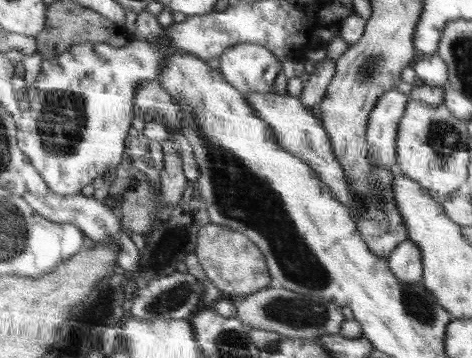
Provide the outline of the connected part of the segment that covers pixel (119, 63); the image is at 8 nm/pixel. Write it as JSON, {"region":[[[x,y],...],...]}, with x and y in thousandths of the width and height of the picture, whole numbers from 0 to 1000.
{"region":[[[303,109],[267,117],[261,131],[239,131],[222,120],[191,120],[178,117],[153,131],[146,140],[131,145],[127,154],[119,154],[106,165],[91,165],[83,212],[53,249],[59,251],[64,293],[57,310],[42,313],[34,332],[36,377],[34,385],[40,394],[40,413],[49,419],[59,447],[68,453],[68,464],[104,503],[104,528],[112,539],[129,547],[142,547],[142,542],[163,545],[172,539],[172,531],[193,517],[203,500],[214,500],[214,486],[239,464],[248,466],[256,453],[256,436],[265,425],[265,380],[269,369],[280,358],[280,335],[286,330],[286,291],[284,274],[292,240],[305,229],[305,223],[335,223],[335,212],[341,207],[341,196],[347,187],[347,140],[337,131],[331,134],[326,123]]]}

